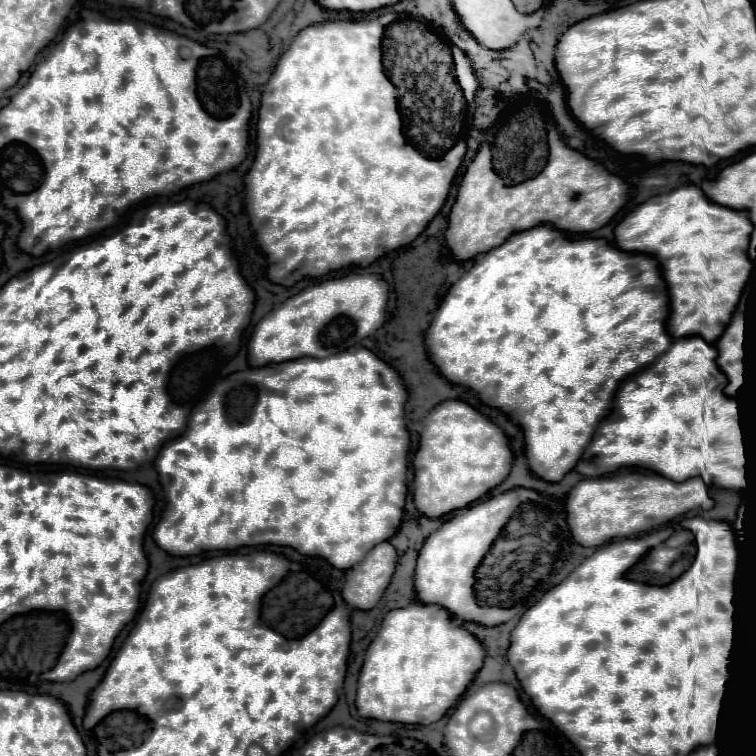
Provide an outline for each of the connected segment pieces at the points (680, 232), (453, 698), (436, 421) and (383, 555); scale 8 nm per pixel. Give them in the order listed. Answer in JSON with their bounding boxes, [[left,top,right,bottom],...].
[[614,185,752,343],[356,601,486,725],[414,399,514,517],[344,541,398,609]]

